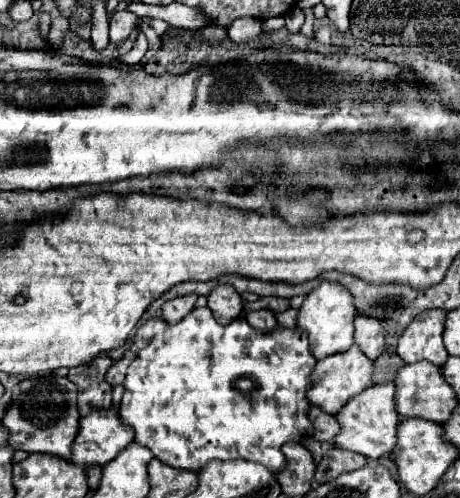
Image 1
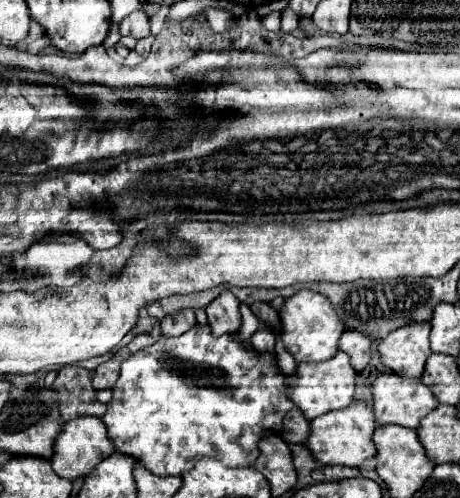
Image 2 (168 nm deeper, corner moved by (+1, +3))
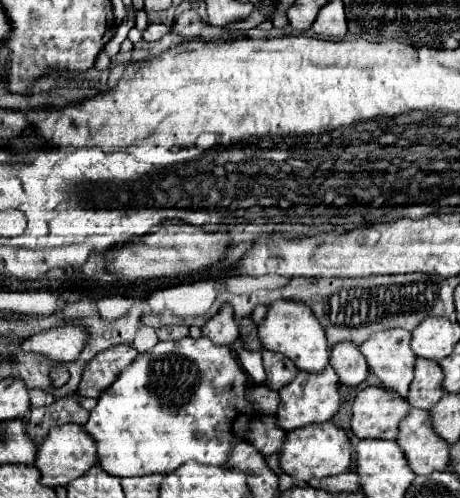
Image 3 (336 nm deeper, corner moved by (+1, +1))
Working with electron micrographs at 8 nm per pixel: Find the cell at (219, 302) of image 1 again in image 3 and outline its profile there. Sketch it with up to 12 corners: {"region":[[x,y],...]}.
{"region":[[233,307],[205,323],[201,333],[213,345],[233,347],[239,337]]}

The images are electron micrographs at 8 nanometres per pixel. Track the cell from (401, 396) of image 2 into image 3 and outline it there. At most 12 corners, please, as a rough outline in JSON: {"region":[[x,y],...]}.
{"region":[[365,387],[351,405],[359,439],[395,439],[409,401]]}

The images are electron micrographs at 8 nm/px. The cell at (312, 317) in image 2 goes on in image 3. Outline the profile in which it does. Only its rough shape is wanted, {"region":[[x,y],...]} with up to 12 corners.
{"region":[[297,301],[271,303],[263,349],[301,371],[329,365],[325,331]]}

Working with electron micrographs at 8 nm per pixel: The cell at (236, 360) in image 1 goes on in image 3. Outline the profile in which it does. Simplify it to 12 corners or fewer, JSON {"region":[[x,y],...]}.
{"region":[[159,341],[83,431],[115,477],[225,465],[253,405],[229,347]]}

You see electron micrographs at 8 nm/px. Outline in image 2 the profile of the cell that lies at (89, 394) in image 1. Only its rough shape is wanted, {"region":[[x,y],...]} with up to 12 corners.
{"region":[[63,367],[53,389],[63,421],[81,415],[103,417],[91,371]]}

